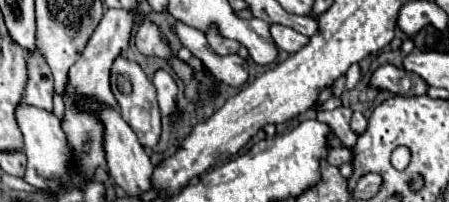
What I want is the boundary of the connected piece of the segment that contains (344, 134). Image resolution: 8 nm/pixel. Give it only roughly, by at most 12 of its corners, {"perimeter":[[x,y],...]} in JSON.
{"perimeter":[[346,106],[320,110],[318,120],[332,126],[348,148],[356,146],[350,130],[352,110]]}

